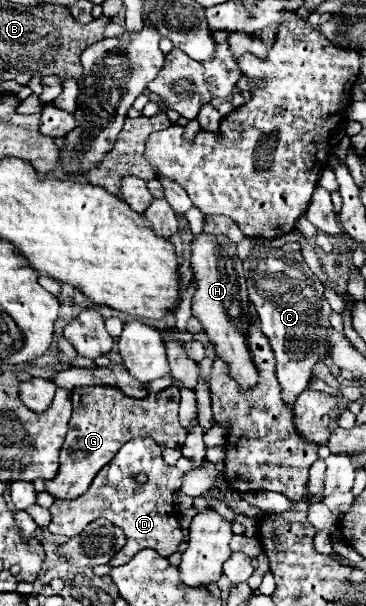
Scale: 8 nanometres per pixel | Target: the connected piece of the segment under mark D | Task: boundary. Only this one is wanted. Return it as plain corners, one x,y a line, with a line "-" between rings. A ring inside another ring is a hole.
132,438
116,452
116,458
112,458
112,462
108,462
108,466
104,466
100,474
96,474
90,488
82,496
74,500
56,500
50,506
52,522
48,530
52,534
72,538
80,534
86,524
102,516
114,526
122,528
126,536
124,548
108,562
110,566
122,566
142,548
154,548
168,558
184,540
182,528
176,518
176,508
172,504
172,496
180,490
180,484
182,472
164,462
160,446
152,438
-
138,474
146,476
144,484
136,482

